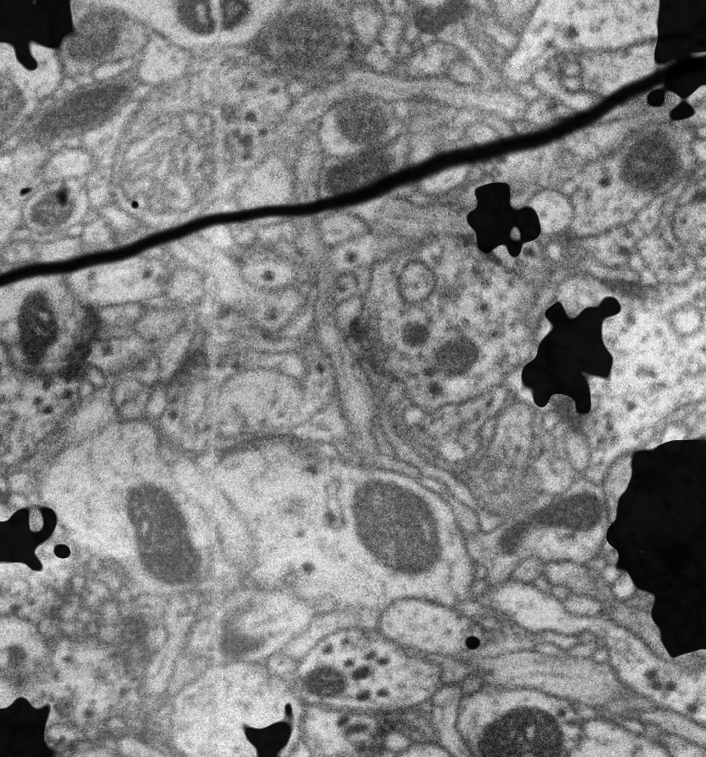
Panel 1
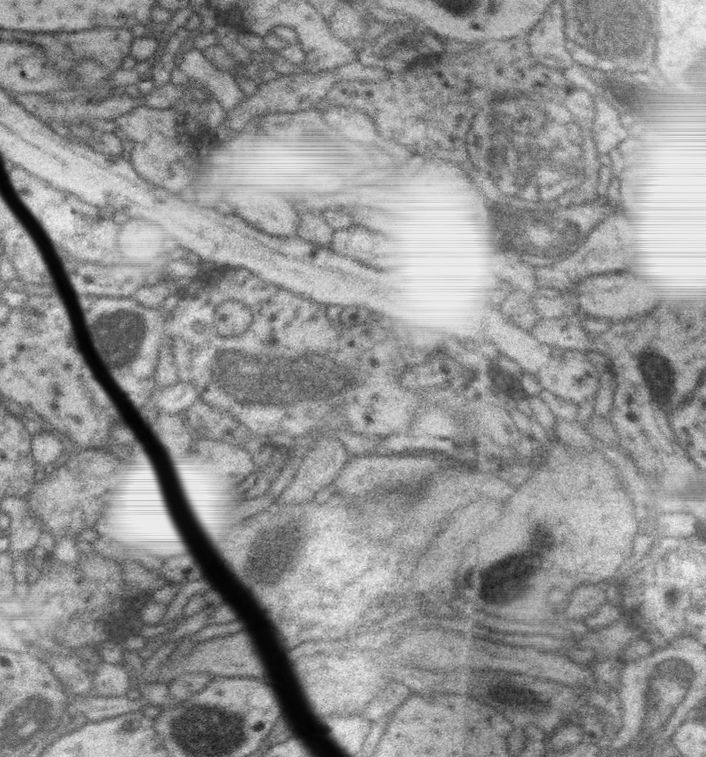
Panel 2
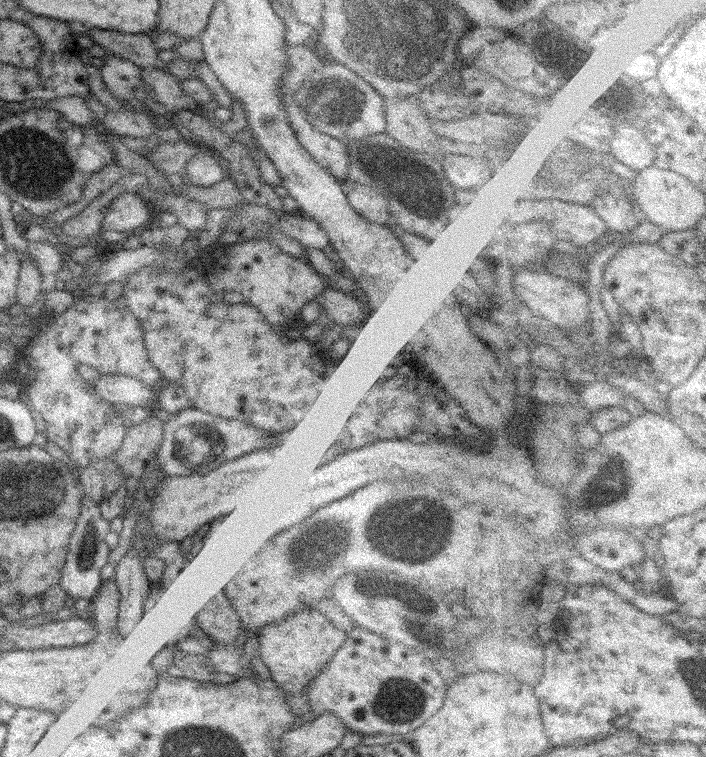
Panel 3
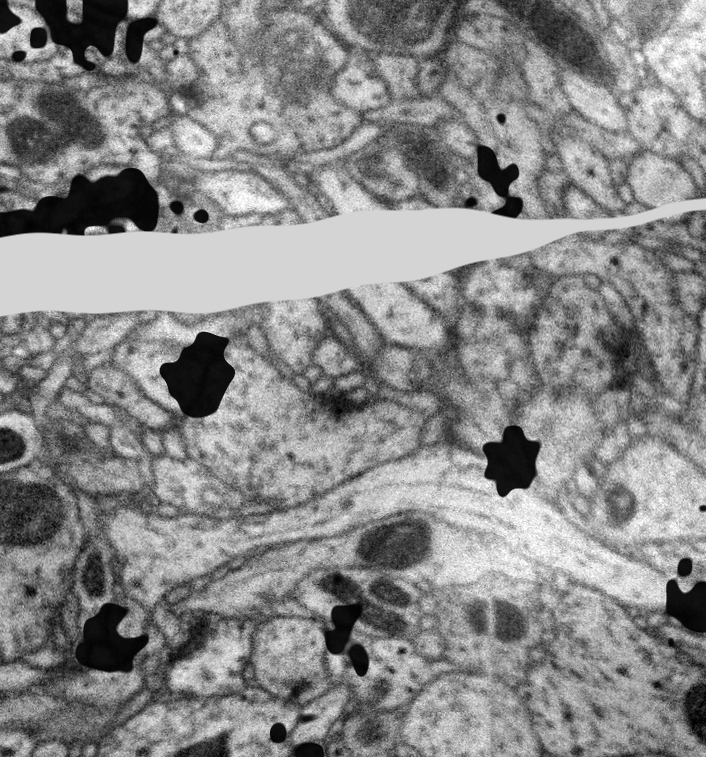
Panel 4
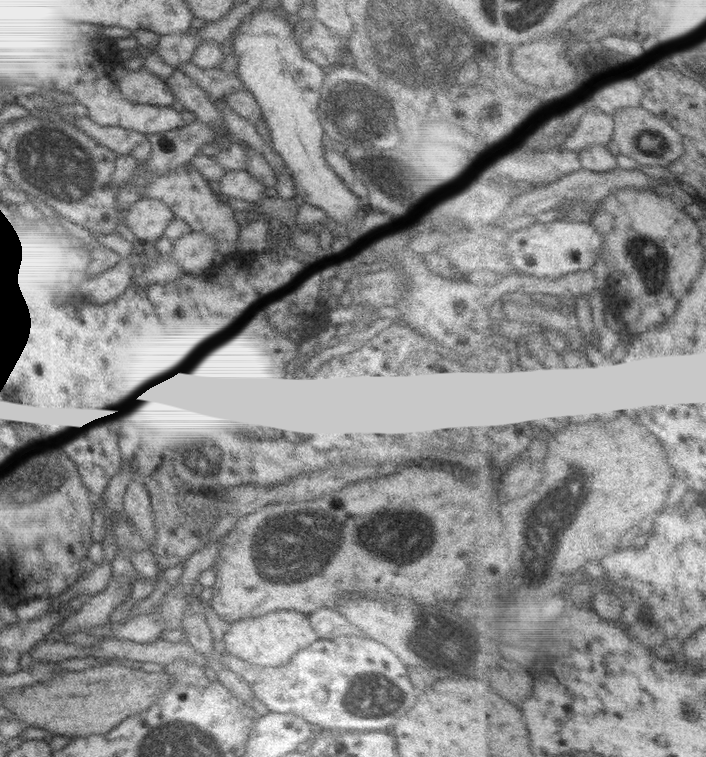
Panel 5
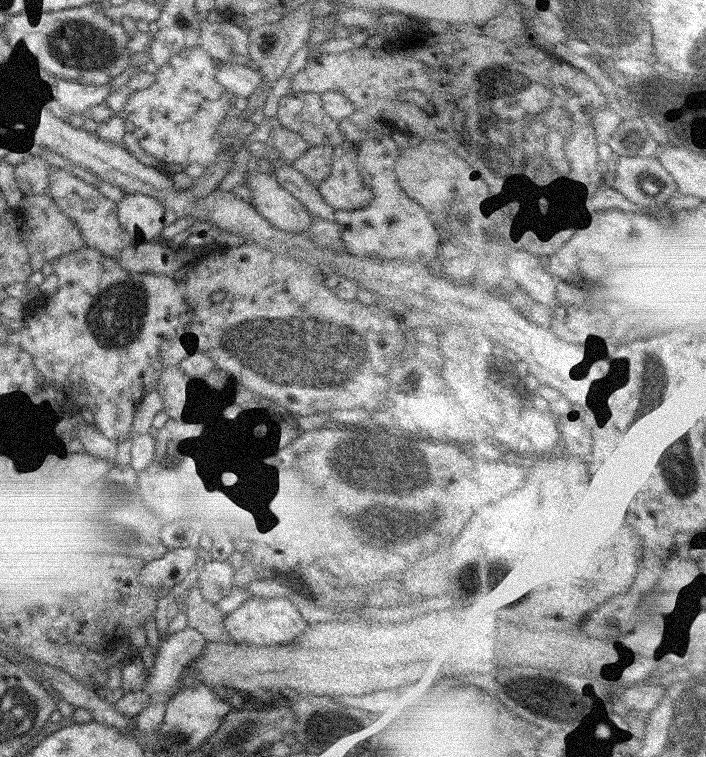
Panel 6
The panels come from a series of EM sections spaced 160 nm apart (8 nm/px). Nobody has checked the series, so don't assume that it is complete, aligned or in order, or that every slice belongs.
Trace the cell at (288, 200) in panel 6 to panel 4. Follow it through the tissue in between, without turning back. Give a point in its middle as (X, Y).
(193, 140)

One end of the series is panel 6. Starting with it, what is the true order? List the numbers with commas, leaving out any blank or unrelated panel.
6, 2, 1, 5, 3, 4

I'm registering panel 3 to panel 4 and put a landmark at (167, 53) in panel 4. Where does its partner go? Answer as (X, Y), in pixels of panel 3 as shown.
(158, 68)

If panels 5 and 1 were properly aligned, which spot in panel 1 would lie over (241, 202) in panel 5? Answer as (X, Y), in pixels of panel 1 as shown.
(465, 180)

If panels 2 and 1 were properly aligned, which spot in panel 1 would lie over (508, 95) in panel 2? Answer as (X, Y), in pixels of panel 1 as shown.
(197, 104)

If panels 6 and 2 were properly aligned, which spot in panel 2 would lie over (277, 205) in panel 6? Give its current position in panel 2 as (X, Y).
(286, 228)

